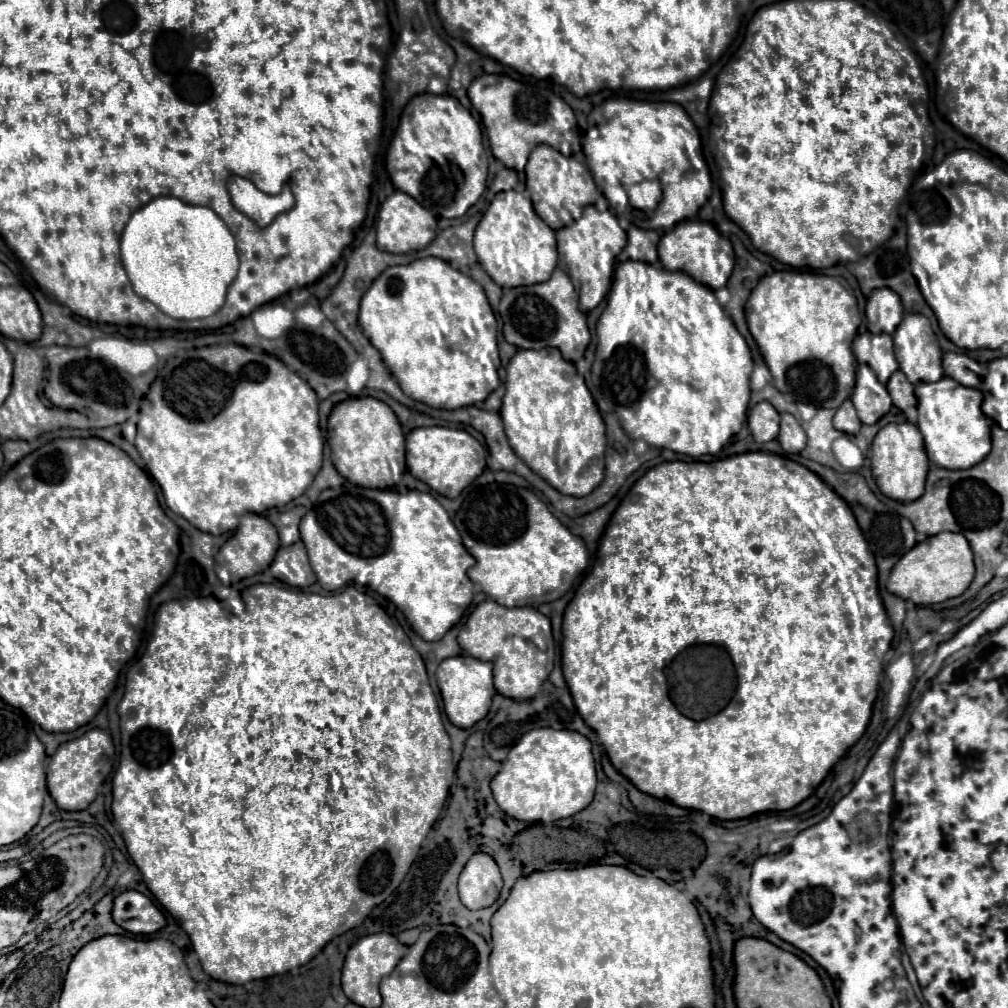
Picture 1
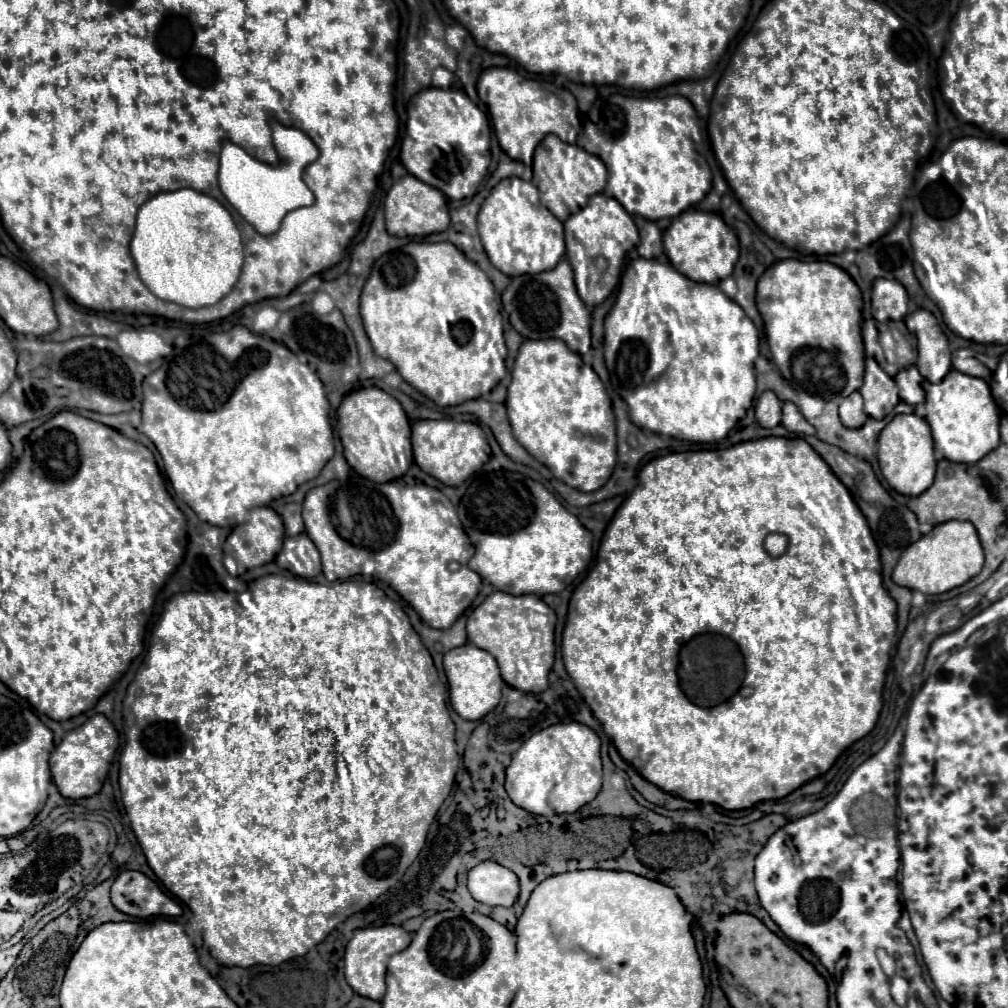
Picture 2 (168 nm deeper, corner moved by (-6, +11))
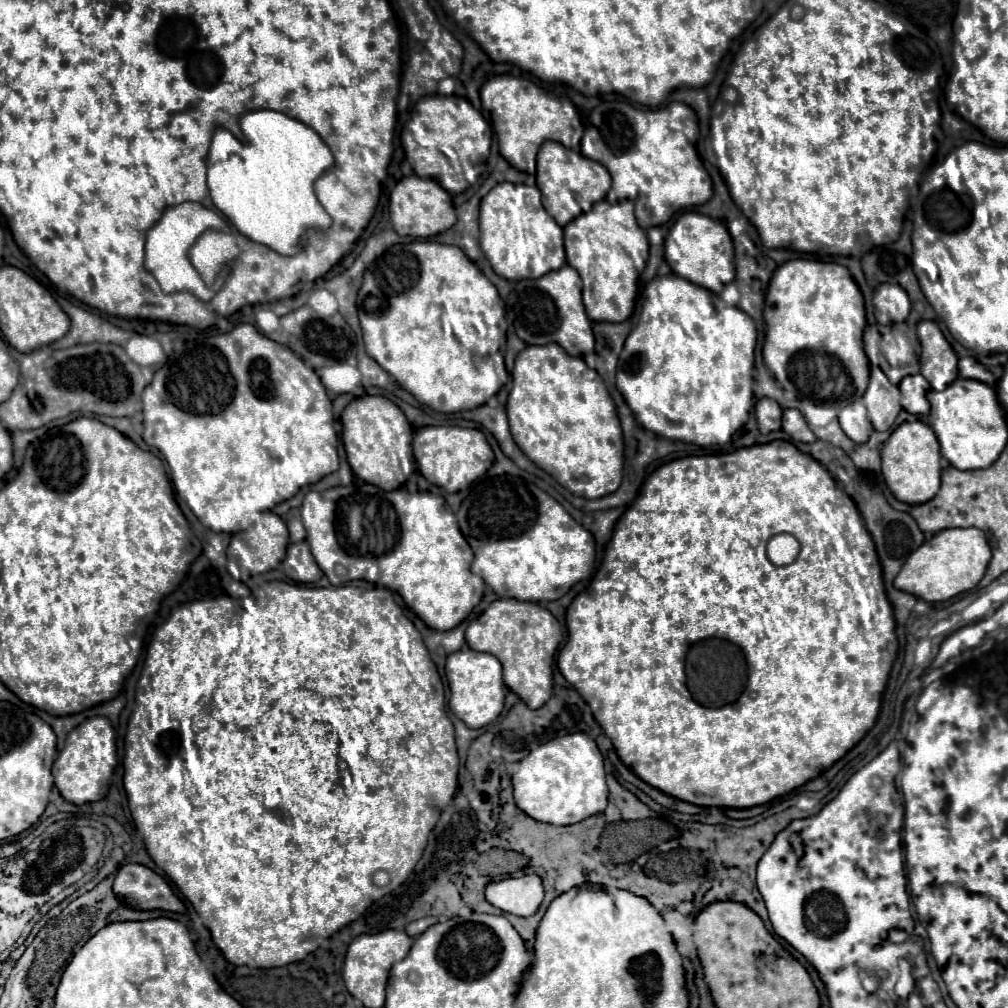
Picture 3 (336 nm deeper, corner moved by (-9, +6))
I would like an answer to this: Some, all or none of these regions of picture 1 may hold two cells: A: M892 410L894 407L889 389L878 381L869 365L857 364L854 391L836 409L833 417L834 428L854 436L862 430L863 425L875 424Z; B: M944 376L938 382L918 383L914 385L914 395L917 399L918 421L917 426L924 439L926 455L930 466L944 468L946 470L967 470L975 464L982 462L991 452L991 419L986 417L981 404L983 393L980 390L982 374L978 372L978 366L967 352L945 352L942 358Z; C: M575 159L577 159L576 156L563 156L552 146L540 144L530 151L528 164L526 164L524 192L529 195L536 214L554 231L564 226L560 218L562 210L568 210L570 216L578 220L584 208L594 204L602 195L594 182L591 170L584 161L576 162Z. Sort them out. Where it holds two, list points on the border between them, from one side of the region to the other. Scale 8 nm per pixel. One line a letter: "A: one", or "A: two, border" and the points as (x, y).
A: two, border (849, 399), (855, 407), (857, 418), (862, 425)
B: two, border (944, 375), (955, 379), (963, 385), (978, 388)
C: one

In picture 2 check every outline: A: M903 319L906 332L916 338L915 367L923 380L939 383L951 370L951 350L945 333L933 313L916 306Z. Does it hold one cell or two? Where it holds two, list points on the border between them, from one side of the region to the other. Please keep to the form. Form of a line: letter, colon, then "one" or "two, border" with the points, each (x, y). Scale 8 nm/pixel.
A: one

